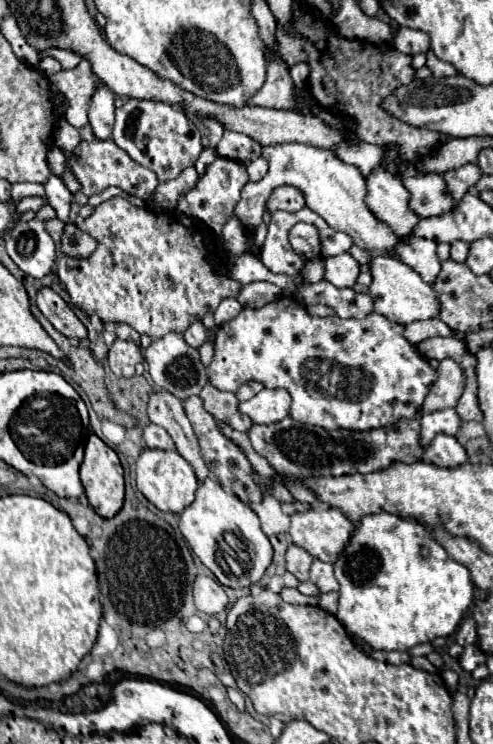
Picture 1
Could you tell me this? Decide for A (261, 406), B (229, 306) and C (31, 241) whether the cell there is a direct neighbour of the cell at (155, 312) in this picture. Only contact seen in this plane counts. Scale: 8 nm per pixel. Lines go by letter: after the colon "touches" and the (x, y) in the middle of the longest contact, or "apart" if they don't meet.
A: apart
B: touches (222, 301)
C: touches (55, 263)

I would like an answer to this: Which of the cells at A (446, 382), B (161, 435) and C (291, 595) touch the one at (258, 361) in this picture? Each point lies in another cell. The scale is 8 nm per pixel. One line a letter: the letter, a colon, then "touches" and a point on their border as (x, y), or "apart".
A: touches (428, 389)
B: apart
C: apart

